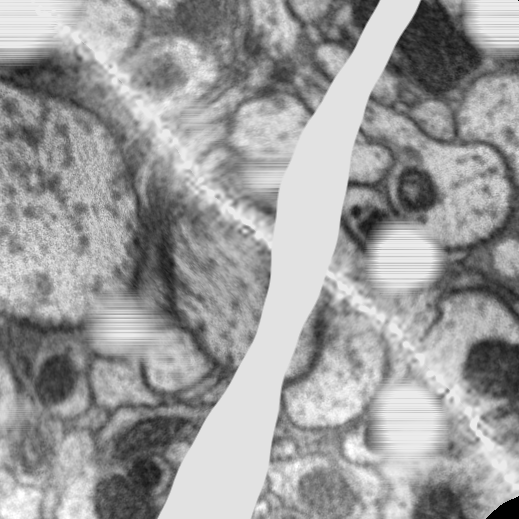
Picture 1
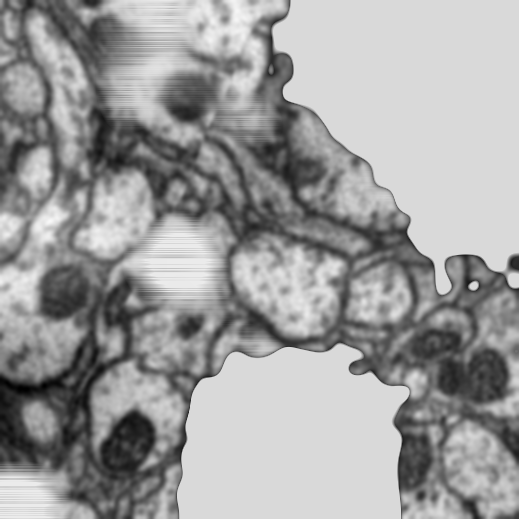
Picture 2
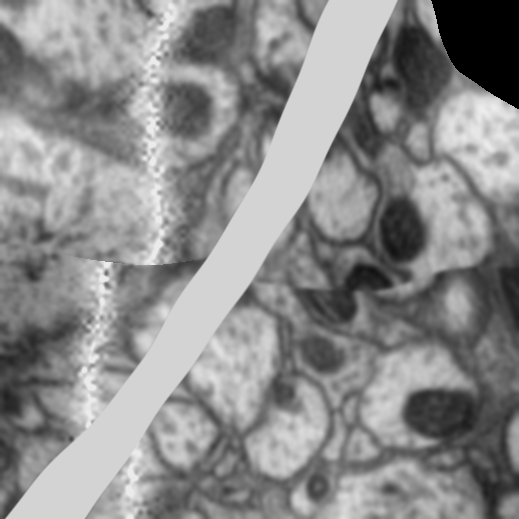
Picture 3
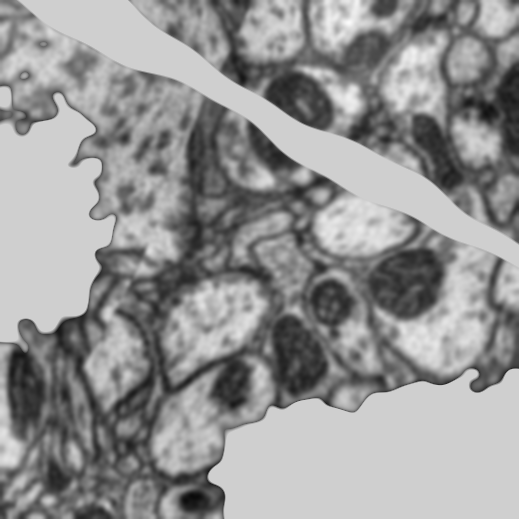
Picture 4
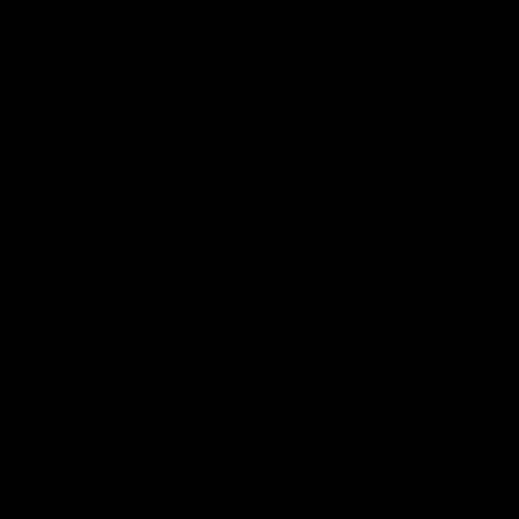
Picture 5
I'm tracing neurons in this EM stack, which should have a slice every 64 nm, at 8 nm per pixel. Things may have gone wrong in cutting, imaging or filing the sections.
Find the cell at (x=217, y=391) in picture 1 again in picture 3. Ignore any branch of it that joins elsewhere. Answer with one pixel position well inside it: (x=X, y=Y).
(x=230, y=458)

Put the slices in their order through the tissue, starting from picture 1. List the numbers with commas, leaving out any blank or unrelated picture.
1, 2, 3, 4

